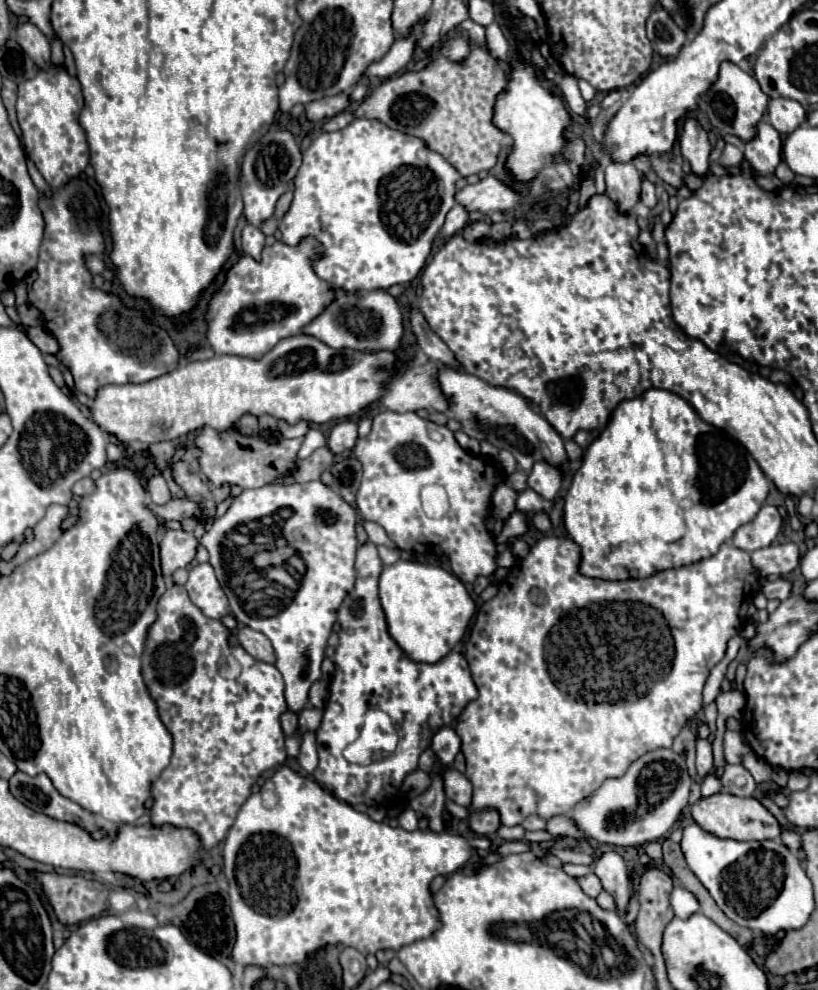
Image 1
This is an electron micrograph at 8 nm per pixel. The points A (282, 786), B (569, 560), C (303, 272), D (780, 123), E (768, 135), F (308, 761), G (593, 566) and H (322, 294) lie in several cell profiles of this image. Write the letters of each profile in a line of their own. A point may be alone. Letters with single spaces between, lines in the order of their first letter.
A
B
C H
D
E
F
G

